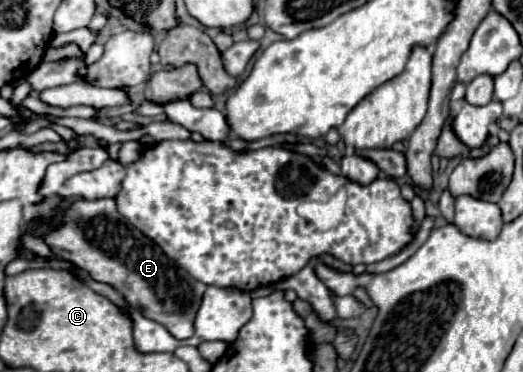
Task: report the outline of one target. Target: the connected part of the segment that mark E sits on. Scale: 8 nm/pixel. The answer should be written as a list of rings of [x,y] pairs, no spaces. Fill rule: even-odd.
[[[114,198],[80,200],[70,204],[62,214],[60,228],[44,236],[48,246],[62,260],[72,260],[86,270],[96,282],[114,286],[146,318],[162,324],[174,338],[186,340],[194,332],[194,318],[202,302],[206,284],[194,280],[186,270],[176,266],[160,246],[134,228],[118,210]]]

